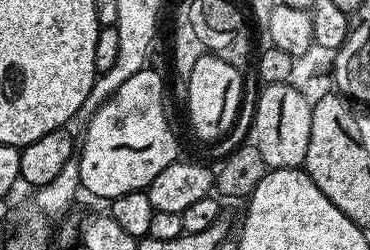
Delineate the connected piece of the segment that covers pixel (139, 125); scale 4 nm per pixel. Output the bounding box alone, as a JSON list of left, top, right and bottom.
[76,70,179,202]

